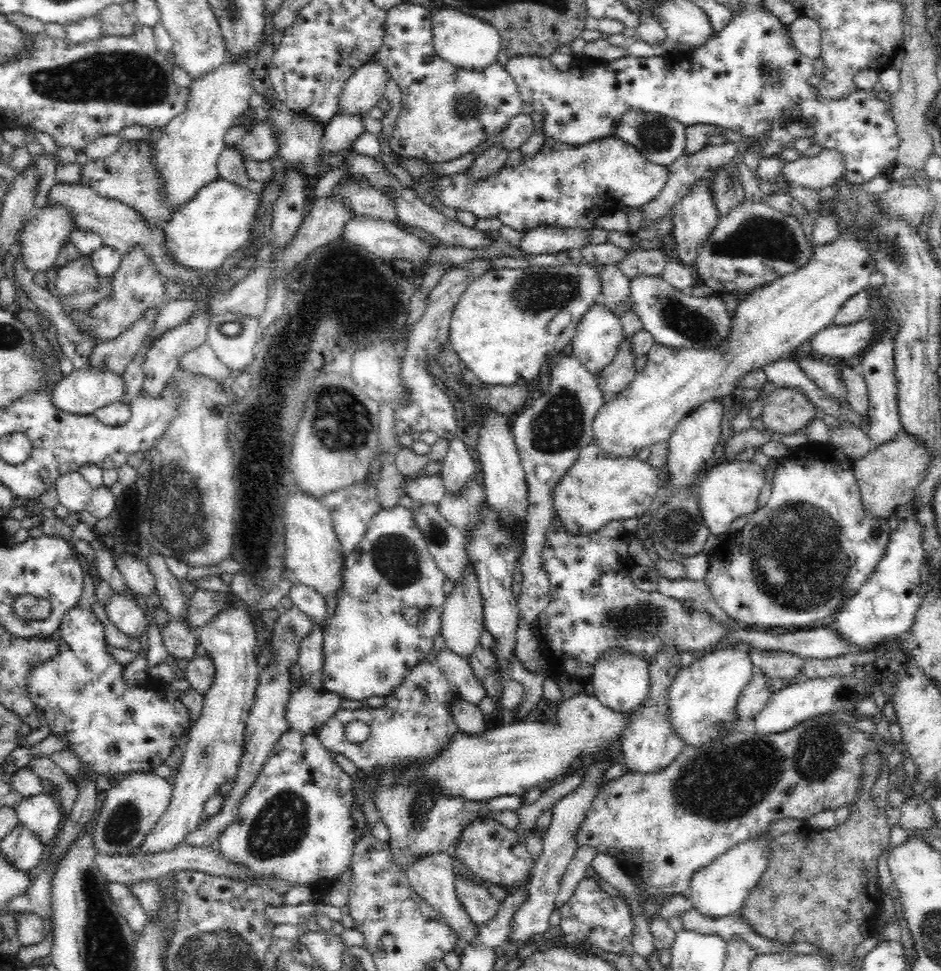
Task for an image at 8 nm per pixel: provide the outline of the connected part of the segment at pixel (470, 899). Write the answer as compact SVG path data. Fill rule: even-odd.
M456 876L456 890L464 909L479 927L496 918L500 900L491 895L488 886L478 886L471 880L462 880Z

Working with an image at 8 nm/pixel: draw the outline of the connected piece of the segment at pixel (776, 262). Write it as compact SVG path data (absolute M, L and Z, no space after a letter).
M764 199L746 200L731 207L726 214L719 216L718 222L702 242L696 246L696 258L692 268L699 283L712 288L715 296L722 294L744 294L766 286L778 278L782 279L806 267L812 260L816 248L808 242L802 229L802 222L792 214L785 214L782 210L773 208Z

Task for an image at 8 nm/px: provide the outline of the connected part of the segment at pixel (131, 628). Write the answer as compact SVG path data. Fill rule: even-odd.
M115 592L103 605L114 626L128 637L143 639L147 621L145 612L138 607L134 596L126 592Z

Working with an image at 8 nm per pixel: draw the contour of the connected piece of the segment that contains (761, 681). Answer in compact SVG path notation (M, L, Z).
M754 668L752 678L742 690L737 703L737 712L740 718L753 719L769 702L771 694L767 677L763 672Z

